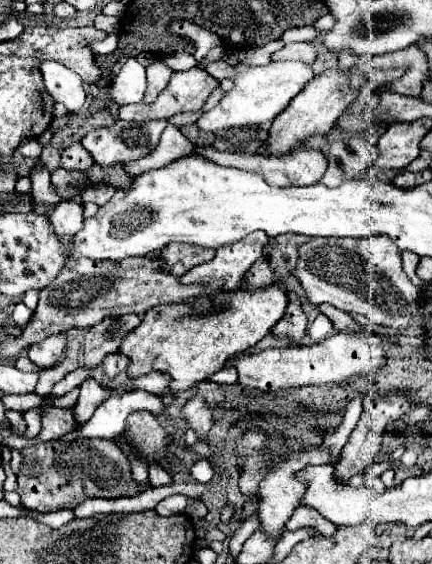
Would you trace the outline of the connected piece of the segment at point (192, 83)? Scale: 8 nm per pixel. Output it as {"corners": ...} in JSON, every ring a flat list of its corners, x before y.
{"corners":[[199,67,173,73,169,85,161,91,161,95,151,105,147,105,147,103,123,105,123,107,119,107,119,119,123,119,123,121,153,121,153,119,169,119,177,113,199,111,217,85,219,85,219,81,215,77,211,77,205,69,199,69]]}

